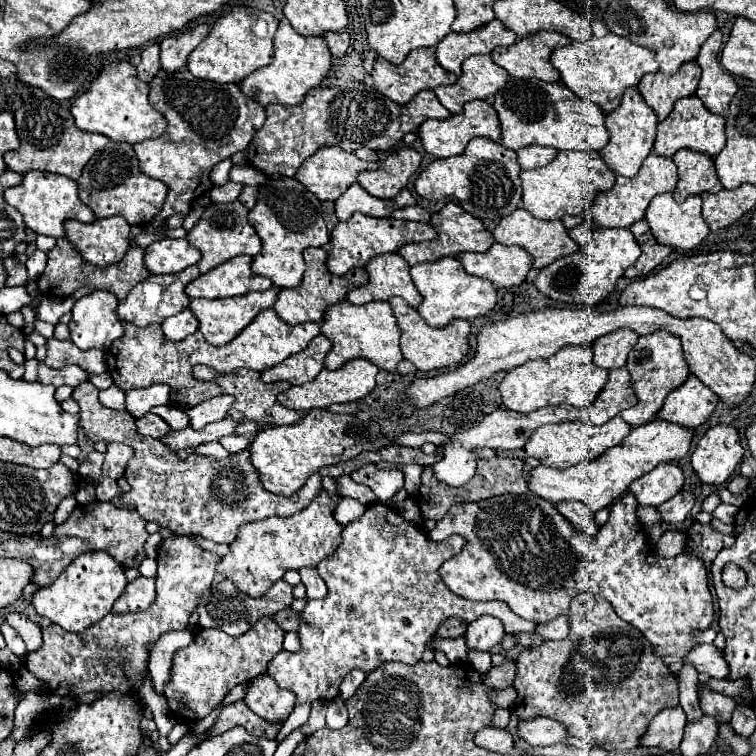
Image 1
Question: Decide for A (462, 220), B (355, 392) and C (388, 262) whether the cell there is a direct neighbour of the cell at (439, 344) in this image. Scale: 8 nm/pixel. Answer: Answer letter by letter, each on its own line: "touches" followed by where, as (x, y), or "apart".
A: apart
B: apart
C: touches (404, 300)

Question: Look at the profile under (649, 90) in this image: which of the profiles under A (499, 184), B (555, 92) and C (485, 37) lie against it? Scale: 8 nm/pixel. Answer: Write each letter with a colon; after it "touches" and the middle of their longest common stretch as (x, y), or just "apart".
A: apart
B: apart
C: apart

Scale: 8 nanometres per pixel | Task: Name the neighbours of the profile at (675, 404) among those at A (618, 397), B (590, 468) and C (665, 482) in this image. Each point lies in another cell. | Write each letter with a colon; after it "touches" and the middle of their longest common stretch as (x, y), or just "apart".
A: apart
B: touches (675, 424)
C: apart

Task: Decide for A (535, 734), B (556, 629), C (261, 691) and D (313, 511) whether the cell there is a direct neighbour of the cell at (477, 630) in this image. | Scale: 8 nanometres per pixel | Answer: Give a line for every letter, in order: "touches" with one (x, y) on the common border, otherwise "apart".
A: apart
B: apart
C: apart
D: apart

